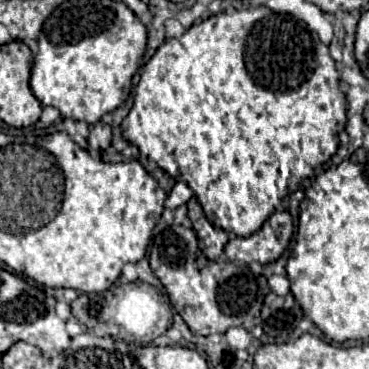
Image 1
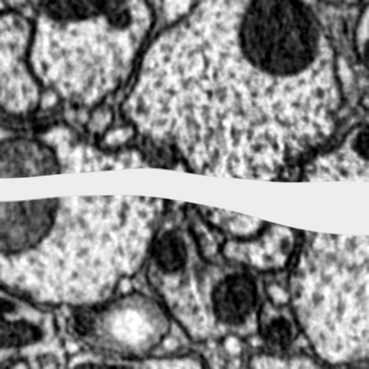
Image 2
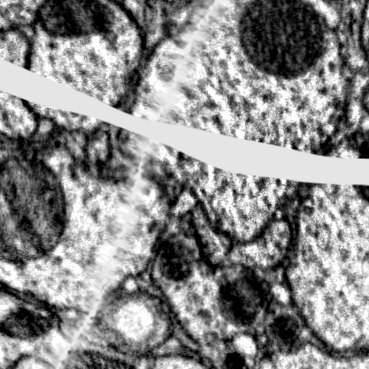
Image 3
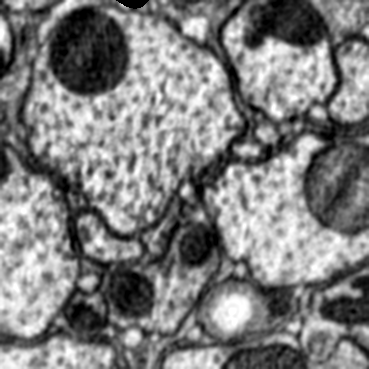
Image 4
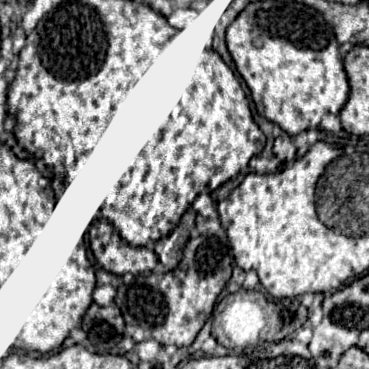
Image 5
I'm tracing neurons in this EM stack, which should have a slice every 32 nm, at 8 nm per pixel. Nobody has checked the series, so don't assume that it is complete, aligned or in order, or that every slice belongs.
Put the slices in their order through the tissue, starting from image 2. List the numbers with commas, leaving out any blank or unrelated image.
2, 4, 5, 1, 3

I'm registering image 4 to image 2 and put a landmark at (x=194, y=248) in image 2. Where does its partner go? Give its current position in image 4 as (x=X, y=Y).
(x=172, y=245)

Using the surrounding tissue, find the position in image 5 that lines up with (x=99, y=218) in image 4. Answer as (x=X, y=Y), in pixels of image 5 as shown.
(x=112, y=228)

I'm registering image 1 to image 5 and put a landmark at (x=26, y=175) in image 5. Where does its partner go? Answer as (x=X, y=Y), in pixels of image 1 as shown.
(x=328, y=186)

